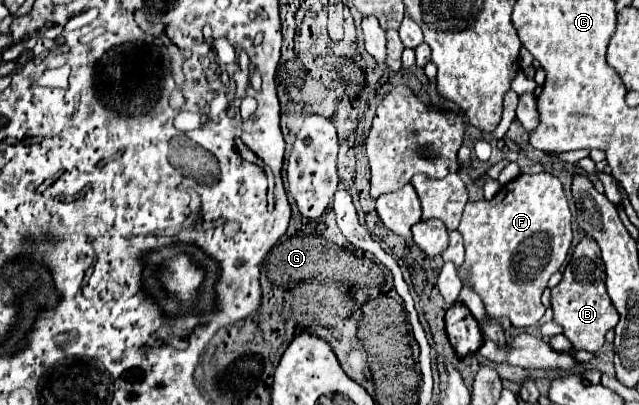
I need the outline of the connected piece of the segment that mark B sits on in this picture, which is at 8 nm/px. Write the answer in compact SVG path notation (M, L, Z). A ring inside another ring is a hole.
M584 236L574 248L566 270L562 272L562 282L556 288L552 288L554 322L564 328L564 336L572 342L576 350L580 348L588 352L600 350L606 332L618 324L618 314L608 298L604 280L606 274L604 262L600 258L600 246L590 236Z

